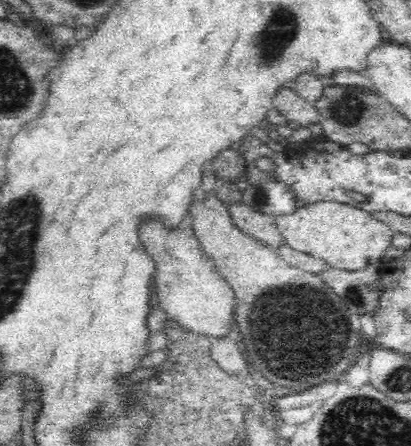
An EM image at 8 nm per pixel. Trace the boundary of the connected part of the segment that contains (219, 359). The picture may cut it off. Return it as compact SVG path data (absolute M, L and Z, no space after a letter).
M224 337L223 339L215 340L211 348L211 355L224 373L236 376L240 380L254 382L254 378L248 376L250 370L248 370L246 362L242 360L238 344L234 344L231 339Z

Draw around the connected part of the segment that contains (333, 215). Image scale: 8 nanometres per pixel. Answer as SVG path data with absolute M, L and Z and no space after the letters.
M340 202L307 204L293 214L276 217L277 232L294 250L325 260L335 269L359 271L378 264L390 248L395 233L389 224L375 220L372 213Z

